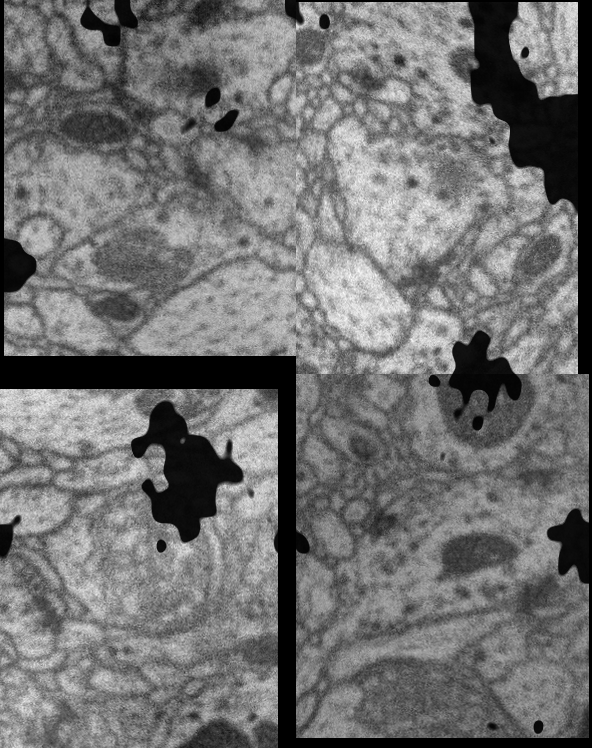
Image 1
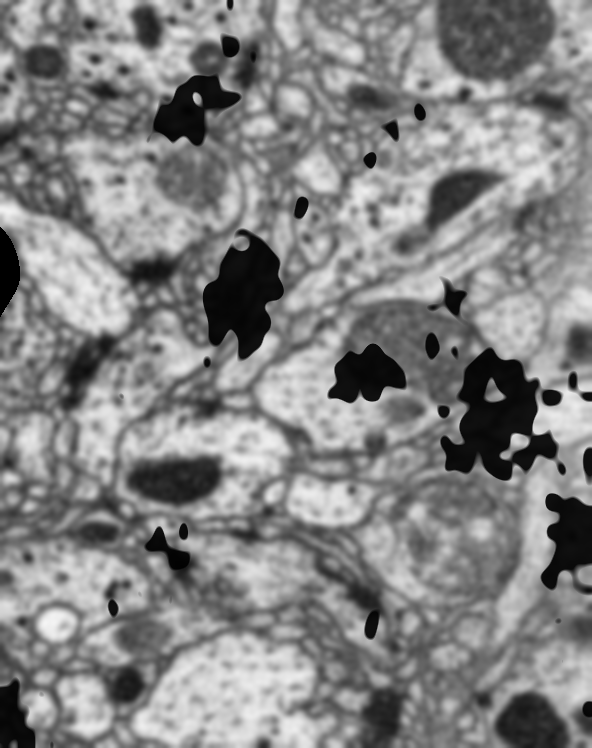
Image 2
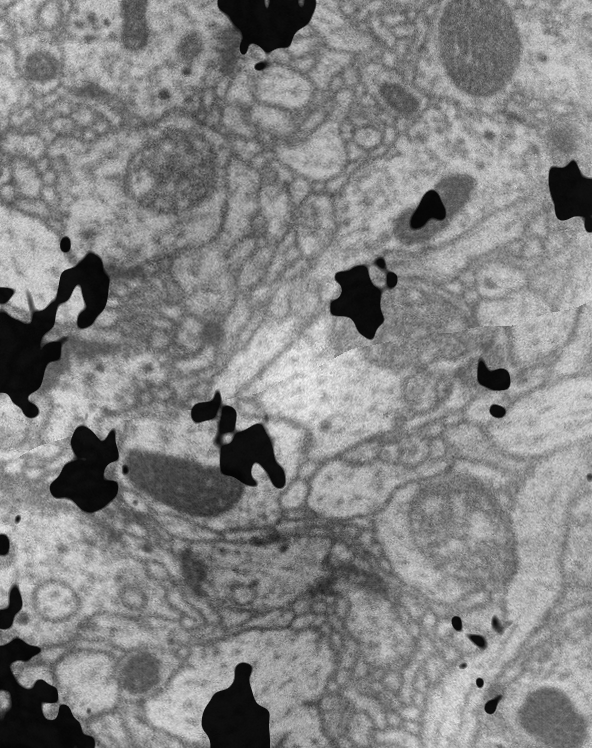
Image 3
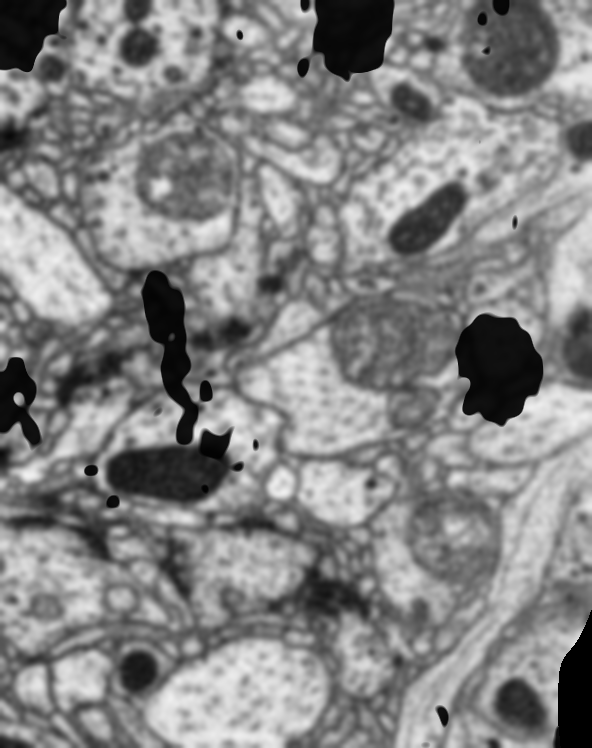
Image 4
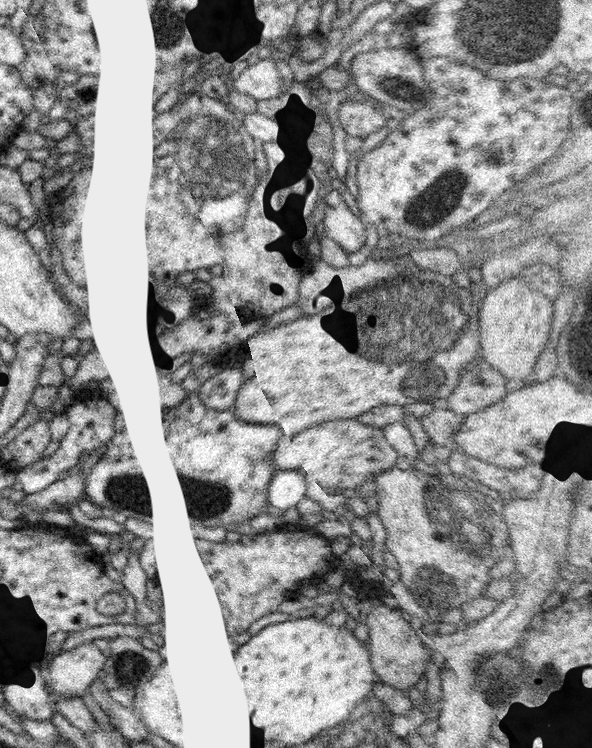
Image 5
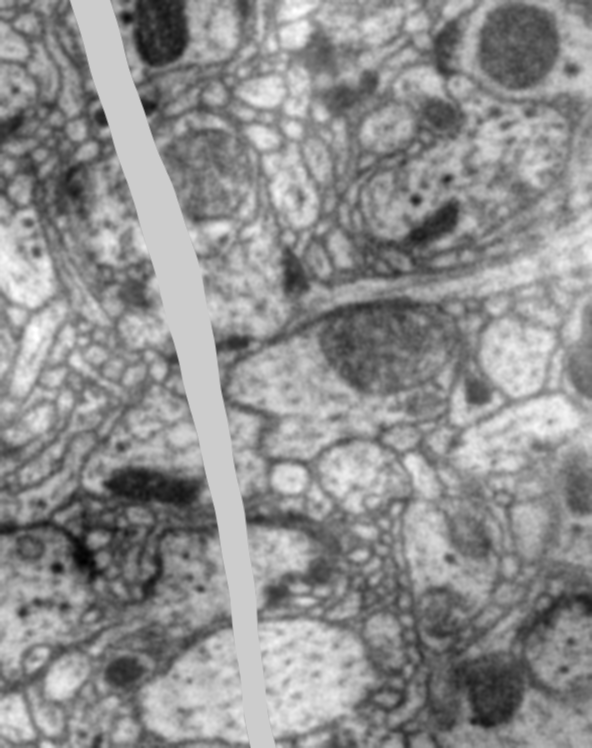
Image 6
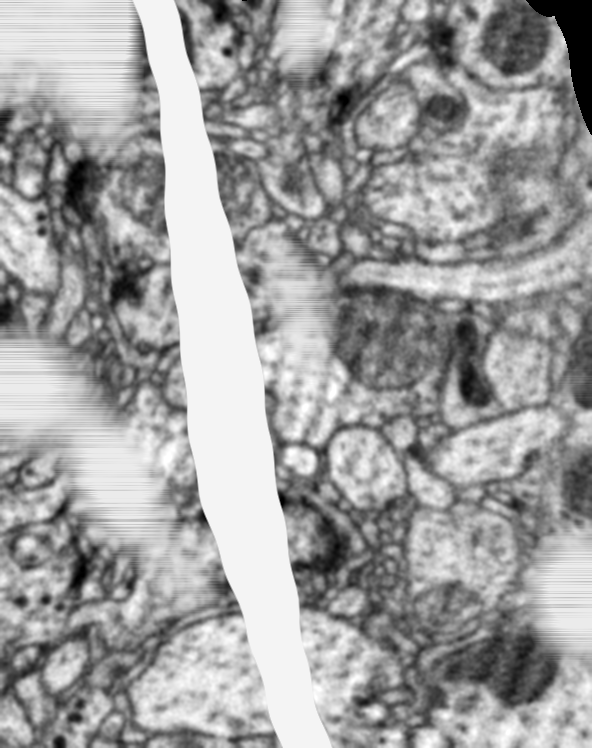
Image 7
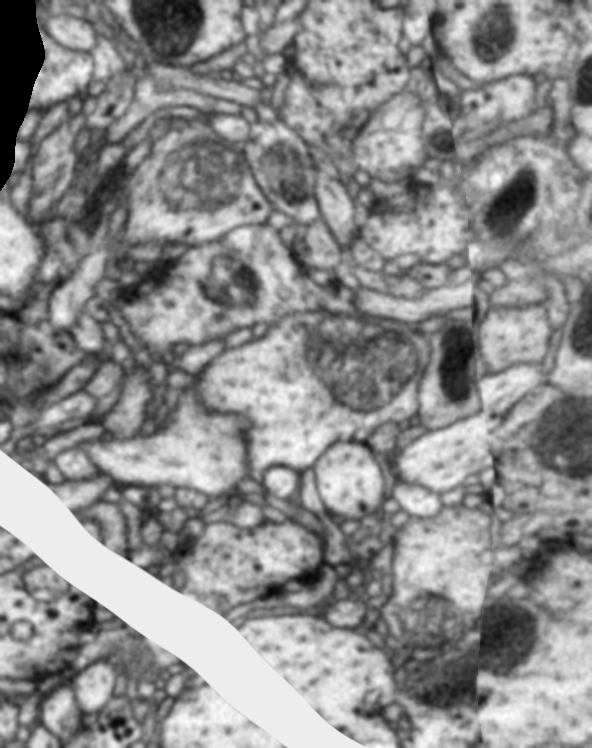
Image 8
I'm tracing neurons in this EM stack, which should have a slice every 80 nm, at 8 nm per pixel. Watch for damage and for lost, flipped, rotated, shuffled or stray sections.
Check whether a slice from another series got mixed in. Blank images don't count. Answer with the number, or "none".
none

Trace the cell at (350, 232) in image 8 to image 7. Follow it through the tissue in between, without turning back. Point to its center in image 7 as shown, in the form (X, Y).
(330, 181)

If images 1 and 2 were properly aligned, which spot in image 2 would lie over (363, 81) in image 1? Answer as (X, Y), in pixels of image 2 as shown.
(103, 94)

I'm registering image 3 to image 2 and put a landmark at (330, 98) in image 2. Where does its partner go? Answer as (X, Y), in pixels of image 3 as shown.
(350, 89)

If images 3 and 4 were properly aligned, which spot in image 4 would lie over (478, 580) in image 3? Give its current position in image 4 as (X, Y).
(460, 587)

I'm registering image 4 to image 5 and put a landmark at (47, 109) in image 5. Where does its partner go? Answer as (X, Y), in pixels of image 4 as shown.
(64, 96)

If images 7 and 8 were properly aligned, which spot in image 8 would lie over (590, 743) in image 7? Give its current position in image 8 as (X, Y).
(565, 722)

